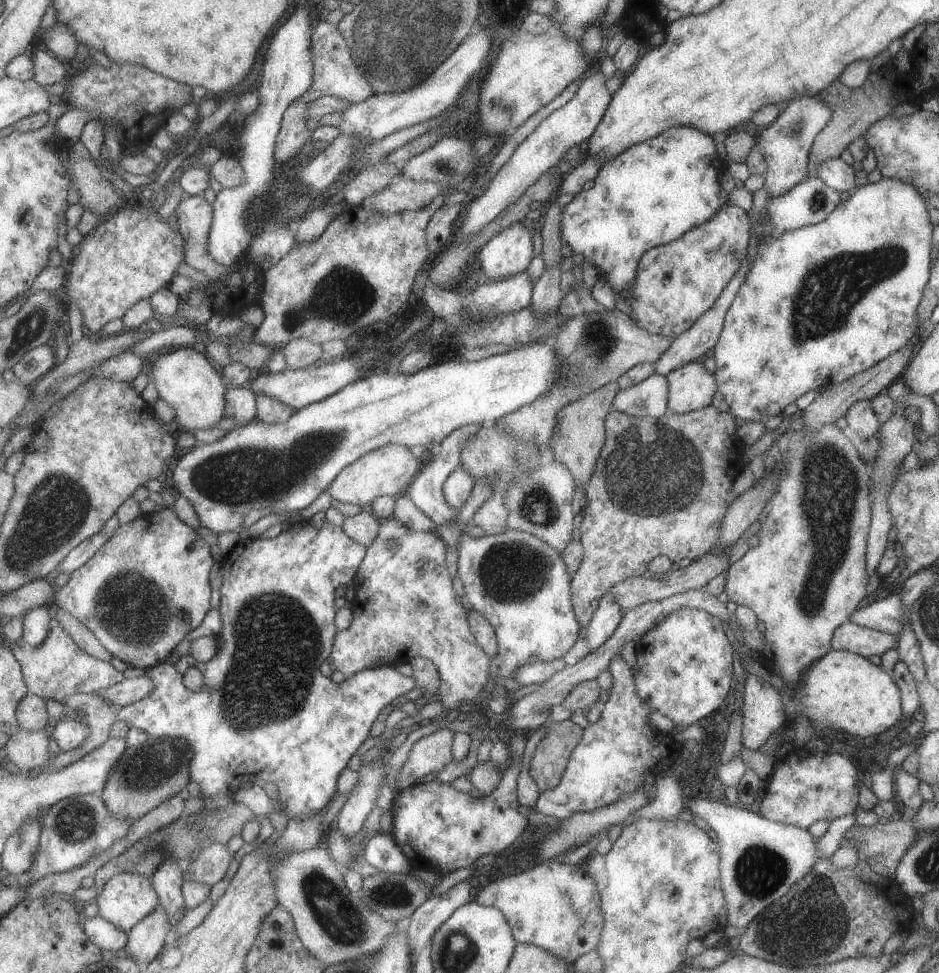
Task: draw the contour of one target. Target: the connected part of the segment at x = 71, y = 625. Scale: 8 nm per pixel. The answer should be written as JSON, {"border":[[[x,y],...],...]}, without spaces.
{"border":[[[54,610],[55,619],[57,622],[63,625],[63,628],[66,628],[77,641],[77,644],[89,652],[91,656],[95,658],[101,658],[101,660],[107,660],[111,662],[113,660],[114,654],[111,654],[103,643],[97,638],[97,635],[85,626],[80,620],[77,620],[75,616],[72,616],[71,612],[65,612],[65,610]]]}

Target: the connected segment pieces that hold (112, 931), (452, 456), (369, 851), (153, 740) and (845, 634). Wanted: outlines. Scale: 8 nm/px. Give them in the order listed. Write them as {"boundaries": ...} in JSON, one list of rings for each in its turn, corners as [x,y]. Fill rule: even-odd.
{"boundaries":[[[[99,915],[83,919],[87,936],[103,950],[115,951],[120,955],[121,951],[129,944],[129,932],[117,928],[113,922]]],[[[467,424],[467,426],[463,426],[463,428],[454,430],[443,441],[443,444],[439,446],[439,450],[436,452],[433,462],[428,462],[423,465],[419,476],[415,478],[409,490],[404,494],[404,496],[411,498],[425,514],[429,514],[439,526],[451,524],[451,522],[455,522],[455,520],[459,518],[459,508],[453,508],[453,506],[447,502],[444,486],[449,476],[456,470],[462,468],[461,452],[463,452],[465,444],[467,444],[479,430],[481,430],[481,424]]],[[[378,832],[367,842],[365,859],[377,870],[389,874],[409,874],[412,870],[407,855],[386,832]]],[[[150,737],[140,746],[128,746],[121,760],[113,768],[107,786],[100,795],[106,800],[107,808],[119,820],[139,820],[160,804],[177,796],[191,782],[191,764],[194,752],[183,738]]],[[[851,621],[840,624],[833,631],[830,648],[869,658],[871,654],[881,656],[890,648],[897,648],[896,637],[873,630],[869,627],[853,624]]]]}

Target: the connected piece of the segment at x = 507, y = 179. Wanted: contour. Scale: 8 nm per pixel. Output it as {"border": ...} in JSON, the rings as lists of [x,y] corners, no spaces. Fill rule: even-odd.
{"border":[[[601,71],[590,73],[581,83],[575,98],[552,112],[545,120],[527,137],[525,142],[517,148],[517,152],[511,155],[509,162],[497,172],[497,176],[491,181],[489,188],[480,197],[476,197],[470,204],[462,221],[460,234],[463,240],[471,240],[475,234],[479,234],[489,222],[493,222],[517,200],[521,200],[527,192],[527,188],[535,184],[541,174],[545,174],[549,168],[553,168],[568,156],[579,144],[588,142],[595,130],[605,109],[609,106],[612,93],[607,90],[607,79]]]}

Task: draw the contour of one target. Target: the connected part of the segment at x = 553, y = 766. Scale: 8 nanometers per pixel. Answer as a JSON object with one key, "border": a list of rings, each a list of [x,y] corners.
{"border":[[[572,719],[560,723],[550,722],[550,729],[537,746],[537,752],[531,760],[531,776],[535,778],[541,792],[549,792],[561,784],[573,751],[577,748],[584,735],[584,728],[573,722]]]}

